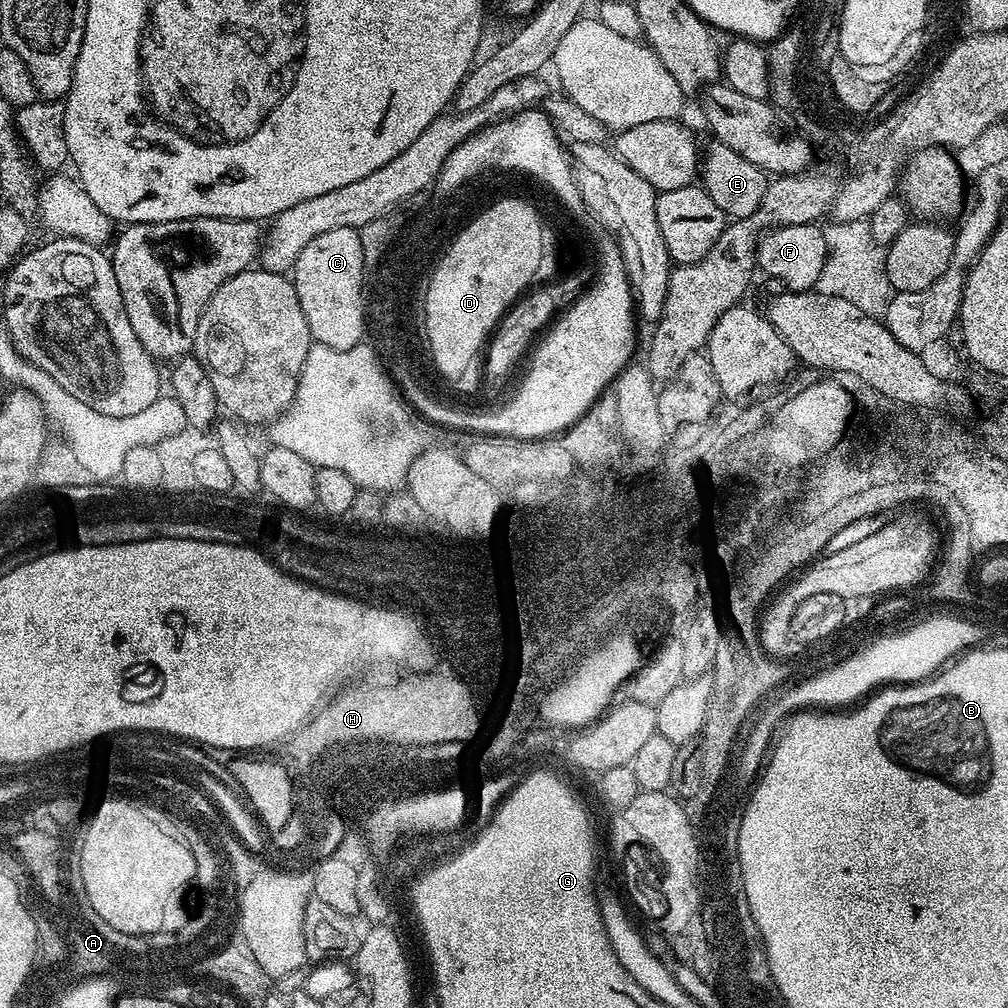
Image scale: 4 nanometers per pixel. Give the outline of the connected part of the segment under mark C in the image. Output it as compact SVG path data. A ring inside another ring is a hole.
M354 228L326 230L326 234L318 234L318 238L314 238L314 242L310 242L306 250L302 250L302 254L298 254L296 264L290 270L290 279L298 294L302 314L306 314L306 322L315 343L325 344L339 352L350 350L361 343L365 337L363 334L366 321L359 307L359 291L364 285L365 273L360 233Z

